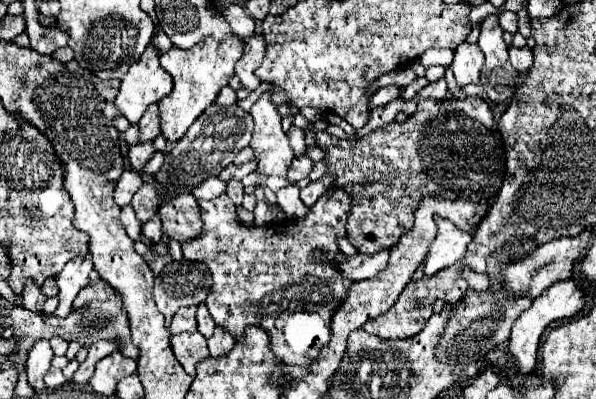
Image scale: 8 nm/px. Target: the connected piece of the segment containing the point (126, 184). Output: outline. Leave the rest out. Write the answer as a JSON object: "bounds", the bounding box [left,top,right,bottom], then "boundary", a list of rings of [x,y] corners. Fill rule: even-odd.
{"bounds":[115,169,143,207],"boundary":[[[125,169],[125,171],[121,173],[117,185],[115,185],[115,203],[117,203],[119,207],[129,205],[131,199],[133,199],[133,195],[137,193],[137,189],[139,189],[141,185],[143,185],[143,181],[141,181],[139,173],[133,171],[133,169]]]}

